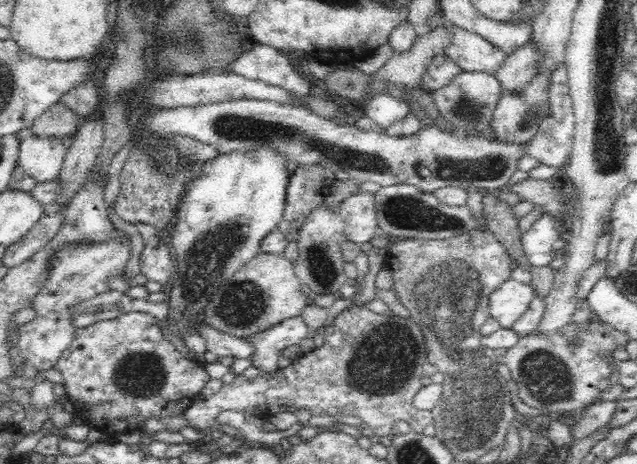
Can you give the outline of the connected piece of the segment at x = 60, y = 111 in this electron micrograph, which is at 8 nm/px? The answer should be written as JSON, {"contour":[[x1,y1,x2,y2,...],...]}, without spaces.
{"contour":[[62,103,51,106,43,115,35,120,31,132,37,136,72,136,77,132,79,122,78,115,71,109,67,109]]}

